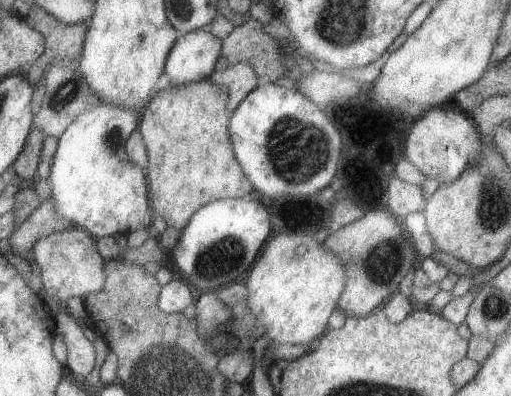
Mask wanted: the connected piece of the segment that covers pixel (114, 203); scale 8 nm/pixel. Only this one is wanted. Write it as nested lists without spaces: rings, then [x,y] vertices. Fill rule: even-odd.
[[[99,101],[94,107],[78,113],[57,140],[53,163],[47,178],[51,192],[49,199],[52,199],[54,209],[62,219],[74,223],[74,227],[84,229],[92,239],[151,228],[153,214],[148,201],[144,171],[132,164],[124,153],[124,143],[130,133],[136,130],[139,117],[136,111]]]

